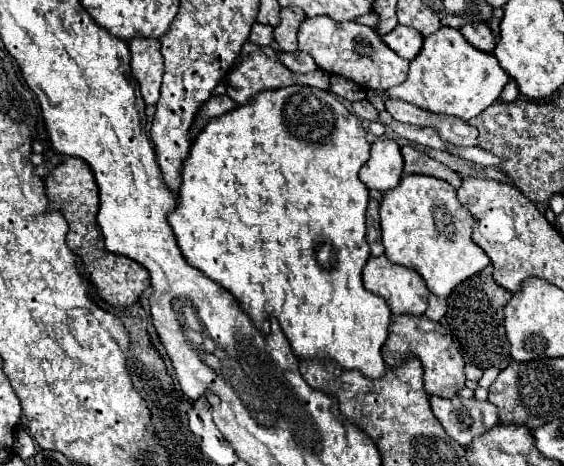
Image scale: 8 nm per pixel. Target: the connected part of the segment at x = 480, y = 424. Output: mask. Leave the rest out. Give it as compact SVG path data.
M462 396L456 398L430 398L432 412L444 426L444 430L464 448L470 448L476 436L494 428L498 420L498 408L490 402L480 402L476 398L466 400Z

